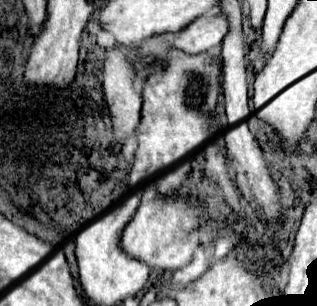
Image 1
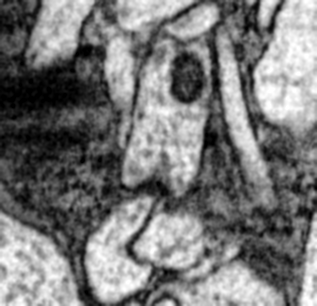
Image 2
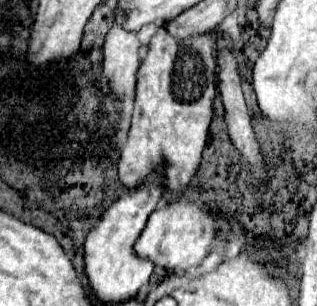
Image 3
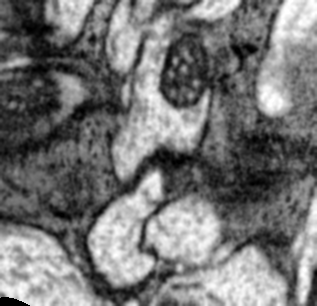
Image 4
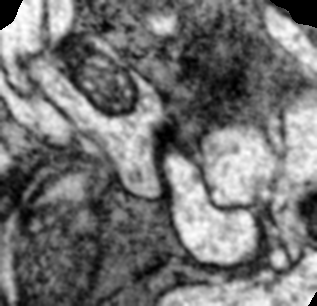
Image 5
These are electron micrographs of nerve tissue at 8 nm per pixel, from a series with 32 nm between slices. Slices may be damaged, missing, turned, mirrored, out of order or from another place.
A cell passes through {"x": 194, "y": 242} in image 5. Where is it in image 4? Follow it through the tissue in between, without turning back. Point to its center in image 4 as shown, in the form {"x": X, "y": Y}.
{"x": 115, "y": 244}

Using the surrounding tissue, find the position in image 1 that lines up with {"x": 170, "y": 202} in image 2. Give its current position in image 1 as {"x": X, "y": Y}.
{"x": 161, "y": 187}

